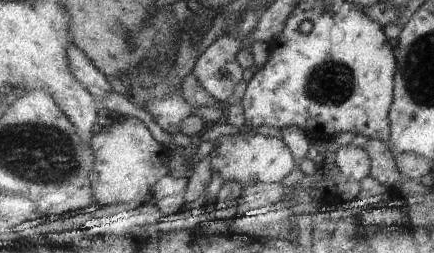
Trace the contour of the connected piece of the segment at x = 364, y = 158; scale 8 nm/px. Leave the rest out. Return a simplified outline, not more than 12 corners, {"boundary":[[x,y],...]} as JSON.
{"boundary":[[341,146],[337,166],[350,180],[371,176],[365,147]]}

